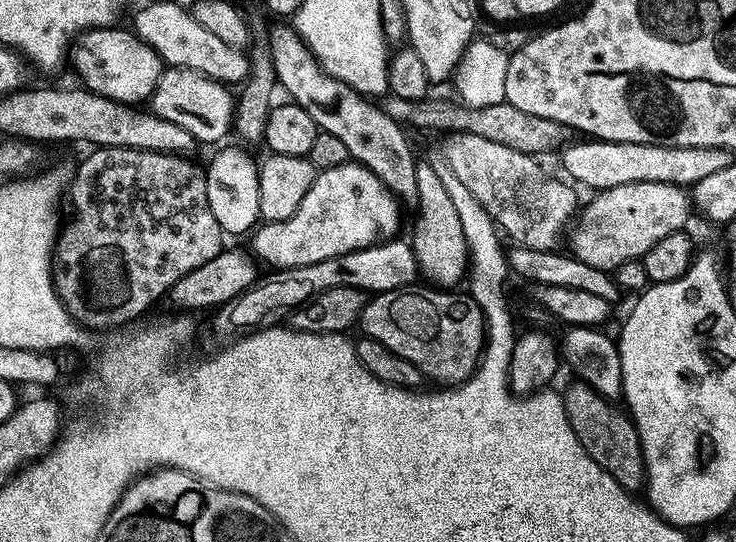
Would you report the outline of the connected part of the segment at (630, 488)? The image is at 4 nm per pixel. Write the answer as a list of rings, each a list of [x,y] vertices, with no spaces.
[[[572,382],[568,389],[563,389],[564,409],[566,418],[570,418],[570,426],[582,442],[582,450],[602,466],[610,478],[618,482],[628,492],[639,493],[645,487],[644,455],[638,438],[638,430],[632,424],[632,418],[627,411],[616,409],[617,405],[595,392],[589,384]]]

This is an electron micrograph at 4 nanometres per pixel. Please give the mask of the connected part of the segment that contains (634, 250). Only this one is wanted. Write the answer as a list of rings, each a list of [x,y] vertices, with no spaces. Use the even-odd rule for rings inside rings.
[[[626,182],[626,186],[602,188],[588,205],[583,205],[572,232],[571,255],[578,257],[594,270],[615,273],[622,262],[644,257],[666,234],[674,234],[685,227],[694,205],[689,193],[676,184],[666,182]]]

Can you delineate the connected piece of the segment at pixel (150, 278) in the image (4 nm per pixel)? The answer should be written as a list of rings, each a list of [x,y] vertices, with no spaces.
[[[97,147],[80,164],[76,176],[71,177],[66,189],[67,203],[72,203],[72,213],[66,216],[63,221],[60,234],[56,238],[56,246],[52,249],[52,283],[56,286],[56,293],[64,309],[72,315],[72,319],[85,330],[91,328],[112,328],[108,330],[120,330],[125,326],[131,325],[155,300],[160,300],[171,293],[174,282],[190,270],[202,266],[202,262],[210,262],[219,254],[226,244],[225,233],[220,231],[218,222],[214,214],[210,214],[210,202],[206,198],[206,178],[205,169],[196,164],[191,164],[191,159],[185,158],[180,154],[170,152],[147,152],[137,148],[102,148]]]

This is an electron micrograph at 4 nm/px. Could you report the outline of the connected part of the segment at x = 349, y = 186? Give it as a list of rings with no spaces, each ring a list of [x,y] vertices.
[[[349,162],[321,168],[314,186],[302,198],[302,206],[290,218],[261,223],[251,233],[250,252],[261,265],[308,268],[395,237],[400,228],[400,208],[401,201],[366,166]]]

